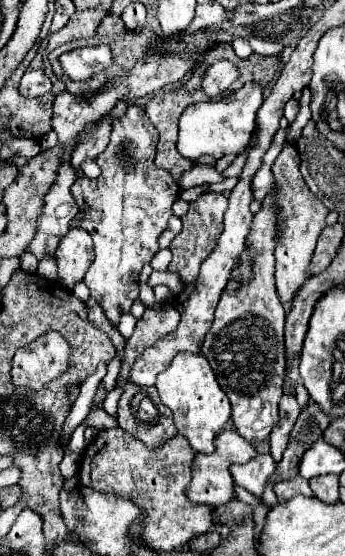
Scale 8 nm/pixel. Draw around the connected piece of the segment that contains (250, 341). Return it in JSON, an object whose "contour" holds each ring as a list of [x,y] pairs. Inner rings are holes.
{"contour":[[[268,194],[262,202],[262,210],[254,216],[250,234],[246,238],[246,244],[252,244],[252,256],[254,256],[254,280],[236,290],[234,294],[222,292],[222,298],[216,306],[214,322],[204,338],[202,354],[208,358],[220,388],[226,392],[232,404],[232,422],[236,424],[236,430],[240,436],[244,436],[250,442],[258,442],[268,438],[272,426],[278,422],[278,402],[282,396],[282,384],[284,384],[284,372],[286,372],[286,354],[284,354],[284,320],[286,310],[280,306],[280,298],[276,294],[274,284],[274,244],[276,244],[276,208],[274,206],[274,194]]]}

